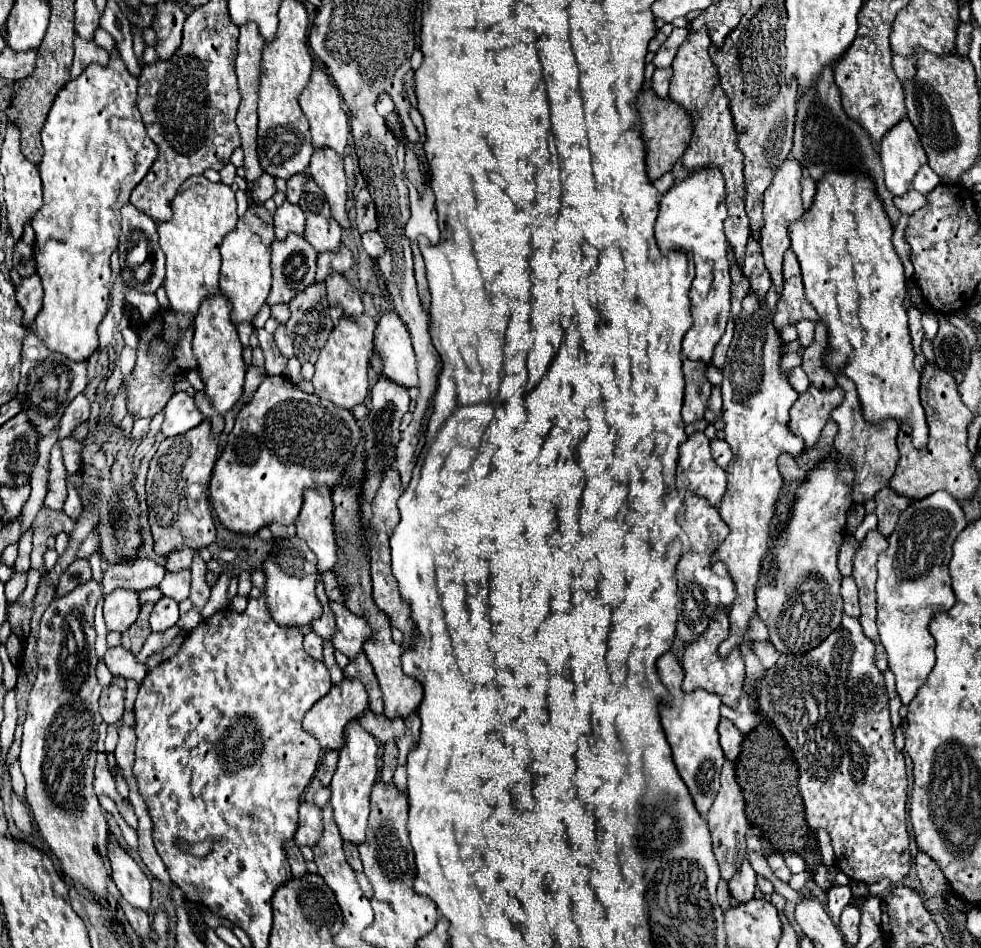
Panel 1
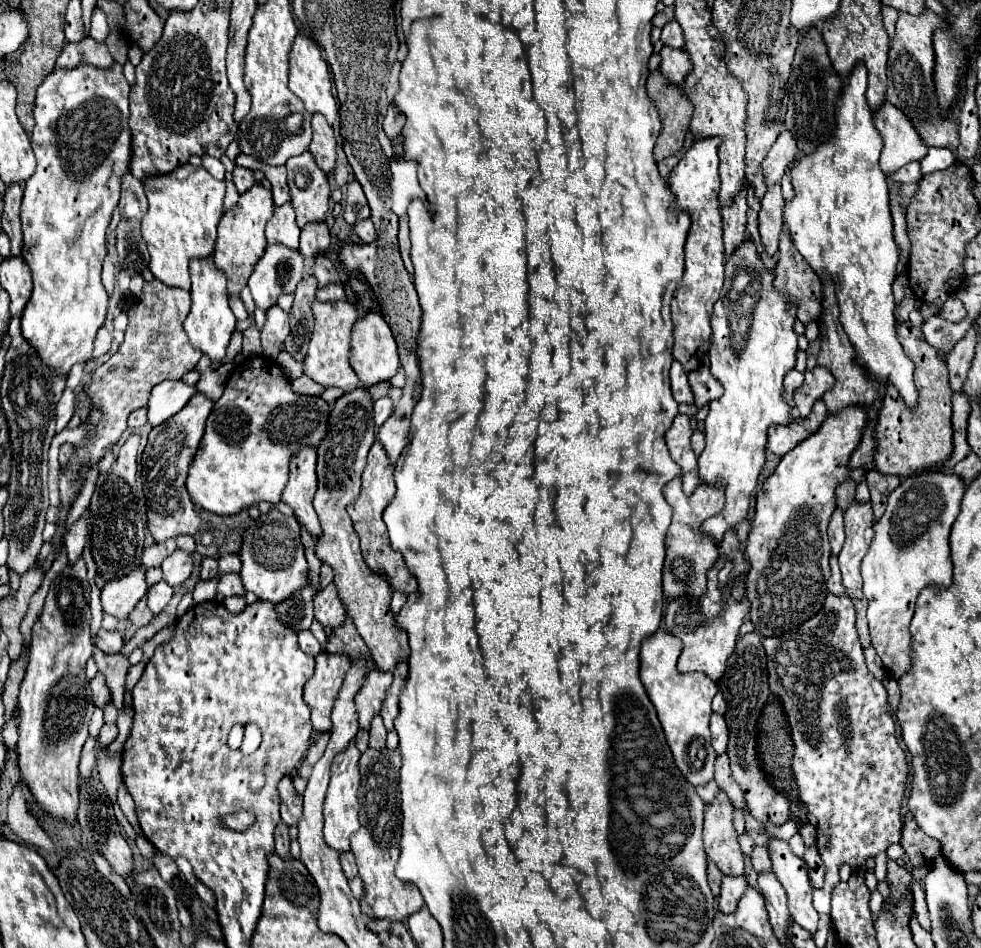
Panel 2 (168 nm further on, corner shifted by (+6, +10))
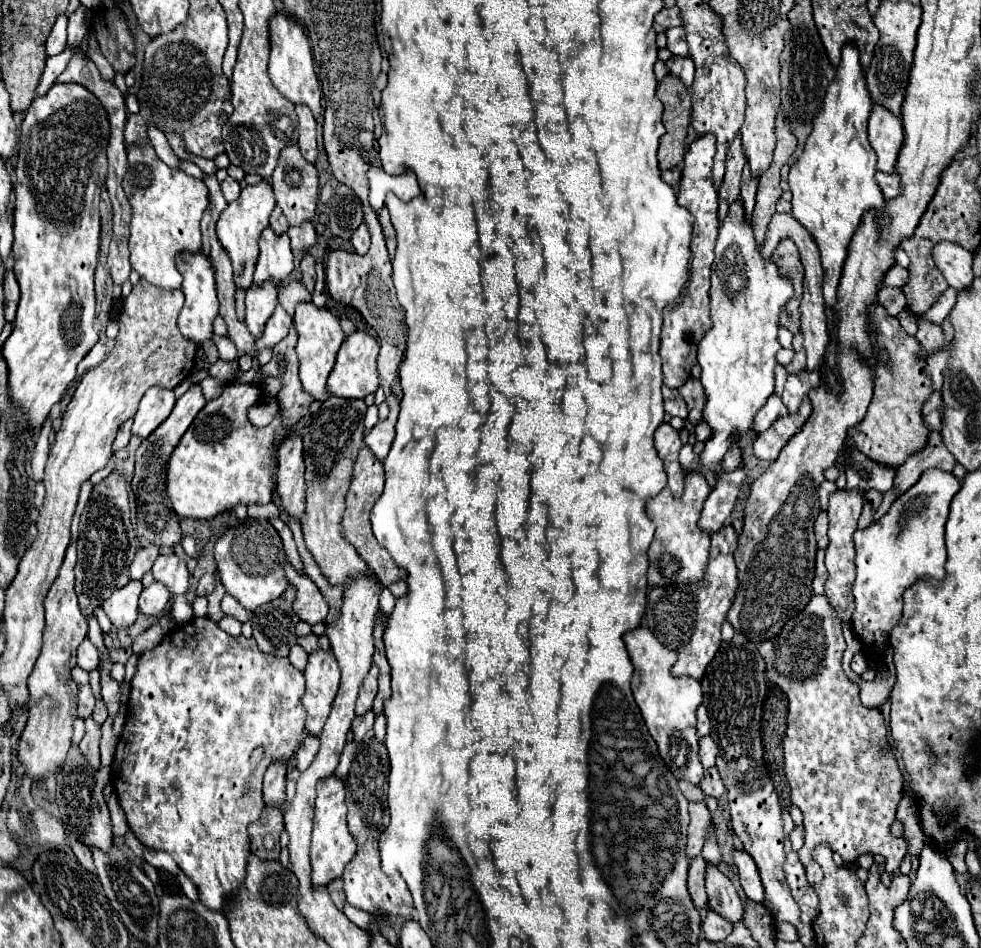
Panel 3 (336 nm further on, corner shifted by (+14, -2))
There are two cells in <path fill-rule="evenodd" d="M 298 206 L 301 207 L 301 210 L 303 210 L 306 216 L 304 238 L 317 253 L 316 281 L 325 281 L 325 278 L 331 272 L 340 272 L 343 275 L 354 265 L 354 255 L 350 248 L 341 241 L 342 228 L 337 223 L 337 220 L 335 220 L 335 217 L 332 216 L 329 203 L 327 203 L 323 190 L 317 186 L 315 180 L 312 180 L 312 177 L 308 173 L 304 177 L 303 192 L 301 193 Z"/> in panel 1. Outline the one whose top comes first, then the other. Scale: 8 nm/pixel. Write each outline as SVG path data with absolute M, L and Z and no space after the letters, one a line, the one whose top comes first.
M306 173L298 206L306 216L304 238L316 253L339 250L342 228L331 214L323 190Z
M345 244L339 245L339 250L317 253L316 281L325 281L331 272L340 272L343 275L355 263L354 255Z

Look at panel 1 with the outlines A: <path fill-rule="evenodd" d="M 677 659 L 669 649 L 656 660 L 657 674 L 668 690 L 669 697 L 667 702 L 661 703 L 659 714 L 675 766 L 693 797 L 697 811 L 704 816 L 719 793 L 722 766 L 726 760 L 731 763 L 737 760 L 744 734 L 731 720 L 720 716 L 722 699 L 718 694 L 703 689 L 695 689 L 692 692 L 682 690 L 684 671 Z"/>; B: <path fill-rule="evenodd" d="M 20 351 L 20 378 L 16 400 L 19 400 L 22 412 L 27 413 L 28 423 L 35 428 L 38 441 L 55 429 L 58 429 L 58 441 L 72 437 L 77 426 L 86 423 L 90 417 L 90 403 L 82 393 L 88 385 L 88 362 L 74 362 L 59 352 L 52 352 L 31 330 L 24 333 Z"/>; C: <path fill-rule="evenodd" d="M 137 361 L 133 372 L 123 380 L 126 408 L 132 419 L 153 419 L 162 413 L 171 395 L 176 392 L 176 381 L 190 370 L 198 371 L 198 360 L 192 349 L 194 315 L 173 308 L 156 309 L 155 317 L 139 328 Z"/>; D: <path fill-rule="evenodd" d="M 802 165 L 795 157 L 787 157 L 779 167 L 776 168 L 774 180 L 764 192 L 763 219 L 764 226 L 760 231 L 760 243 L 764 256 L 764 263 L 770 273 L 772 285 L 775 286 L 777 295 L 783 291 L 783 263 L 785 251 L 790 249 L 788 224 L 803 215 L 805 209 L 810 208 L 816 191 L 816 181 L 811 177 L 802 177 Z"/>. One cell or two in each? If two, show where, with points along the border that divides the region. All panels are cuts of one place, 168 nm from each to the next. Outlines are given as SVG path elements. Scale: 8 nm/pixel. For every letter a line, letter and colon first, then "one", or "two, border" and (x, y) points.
A: two, border (722, 718), (717, 724), (717, 733), (720, 747), (726, 759)
B: two, border (81, 393), (64, 408), (57, 426), (58, 428)
C: one
D: two, border (802, 177), (800, 180), (800, 198), (804, 209)

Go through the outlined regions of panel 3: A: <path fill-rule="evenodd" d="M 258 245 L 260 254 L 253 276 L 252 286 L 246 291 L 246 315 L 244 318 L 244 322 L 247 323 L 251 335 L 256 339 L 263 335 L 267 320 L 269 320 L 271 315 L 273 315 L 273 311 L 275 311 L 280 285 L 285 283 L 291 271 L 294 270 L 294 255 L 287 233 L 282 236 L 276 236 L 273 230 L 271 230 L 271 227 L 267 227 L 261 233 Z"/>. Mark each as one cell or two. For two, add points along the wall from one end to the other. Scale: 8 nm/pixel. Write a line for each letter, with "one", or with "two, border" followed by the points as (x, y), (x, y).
A: two, border (252, 284), (261, 284), (269, 280), (279, 285)

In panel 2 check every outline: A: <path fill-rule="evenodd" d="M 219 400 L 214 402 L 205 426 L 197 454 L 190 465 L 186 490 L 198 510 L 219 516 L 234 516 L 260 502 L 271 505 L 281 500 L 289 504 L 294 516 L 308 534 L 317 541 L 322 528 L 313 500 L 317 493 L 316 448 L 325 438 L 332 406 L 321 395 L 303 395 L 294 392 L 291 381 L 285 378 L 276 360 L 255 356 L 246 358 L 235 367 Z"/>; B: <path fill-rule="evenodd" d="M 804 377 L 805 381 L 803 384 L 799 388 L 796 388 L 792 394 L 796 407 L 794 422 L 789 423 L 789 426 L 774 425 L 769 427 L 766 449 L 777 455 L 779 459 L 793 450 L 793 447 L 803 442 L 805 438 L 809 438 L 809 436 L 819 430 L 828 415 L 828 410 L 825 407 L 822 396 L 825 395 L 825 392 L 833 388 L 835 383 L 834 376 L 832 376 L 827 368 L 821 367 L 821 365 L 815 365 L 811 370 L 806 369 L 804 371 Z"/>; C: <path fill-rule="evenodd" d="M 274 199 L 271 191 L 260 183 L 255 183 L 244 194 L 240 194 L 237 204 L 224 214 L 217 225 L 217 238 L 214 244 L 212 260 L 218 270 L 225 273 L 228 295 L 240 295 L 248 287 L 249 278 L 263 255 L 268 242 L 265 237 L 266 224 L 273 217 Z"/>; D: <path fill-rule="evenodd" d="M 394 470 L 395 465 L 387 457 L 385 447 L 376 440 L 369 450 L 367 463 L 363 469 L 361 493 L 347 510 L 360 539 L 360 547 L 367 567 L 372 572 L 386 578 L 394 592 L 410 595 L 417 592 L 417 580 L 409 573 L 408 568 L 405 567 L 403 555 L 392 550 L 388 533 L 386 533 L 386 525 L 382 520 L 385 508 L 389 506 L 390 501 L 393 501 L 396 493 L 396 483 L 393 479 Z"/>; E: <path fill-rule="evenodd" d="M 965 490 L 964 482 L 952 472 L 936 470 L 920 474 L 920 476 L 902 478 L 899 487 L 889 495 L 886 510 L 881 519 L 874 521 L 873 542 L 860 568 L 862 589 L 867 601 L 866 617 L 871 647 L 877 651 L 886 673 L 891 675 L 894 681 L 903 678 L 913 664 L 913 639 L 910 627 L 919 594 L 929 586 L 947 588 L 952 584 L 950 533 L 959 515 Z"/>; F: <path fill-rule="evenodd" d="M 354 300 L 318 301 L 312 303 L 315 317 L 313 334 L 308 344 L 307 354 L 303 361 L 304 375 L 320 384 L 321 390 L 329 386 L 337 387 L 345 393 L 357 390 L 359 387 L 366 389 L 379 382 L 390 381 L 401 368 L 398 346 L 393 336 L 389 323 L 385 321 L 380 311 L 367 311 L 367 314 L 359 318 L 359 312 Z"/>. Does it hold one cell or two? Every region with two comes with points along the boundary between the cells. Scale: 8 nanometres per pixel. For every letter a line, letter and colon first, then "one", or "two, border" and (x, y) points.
A: two, border (315, 449), (304, 445), (289, 460), (289, 472), (287, 481), (282, 489), (282, 499)
B: two, border (821, 399), (812, 405), (812, 408), (805, 417), (802, 419), (796, 416)
C: one
D: one
E: one
F: two, border (358, 317), (351, 328), (349, 361), (362, 386)

